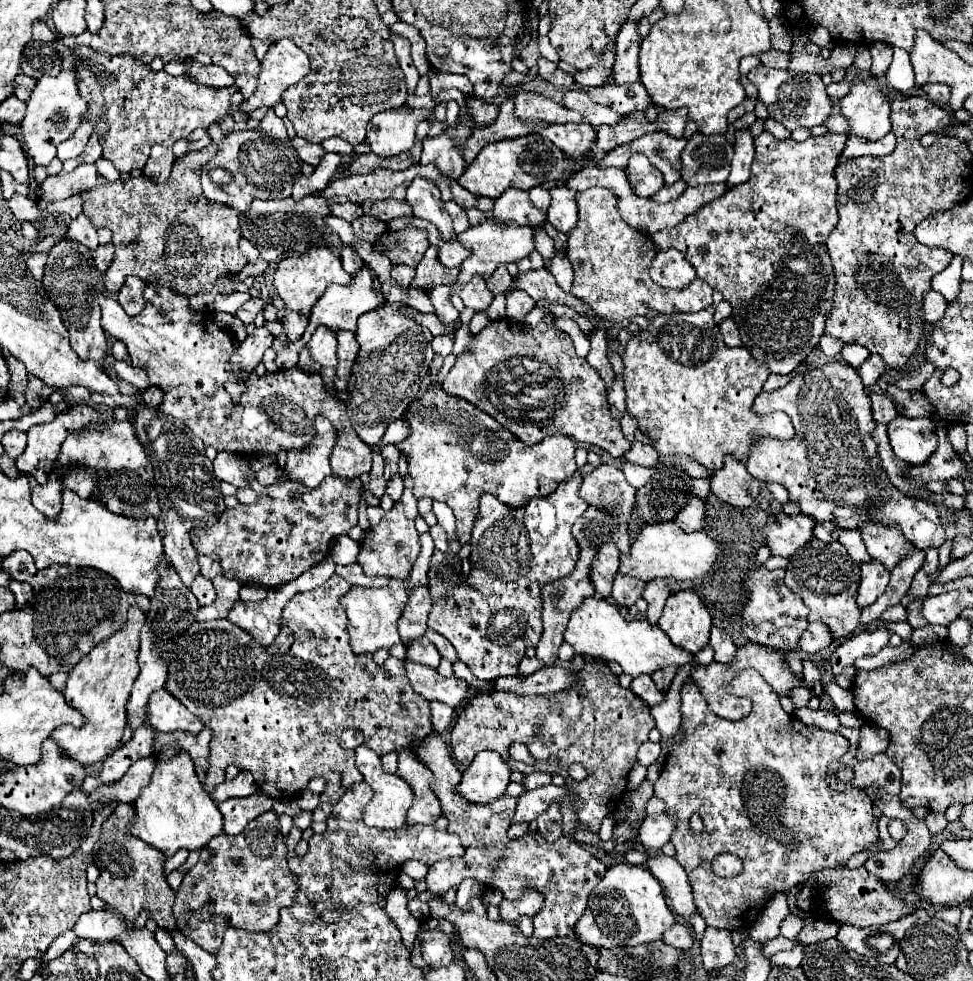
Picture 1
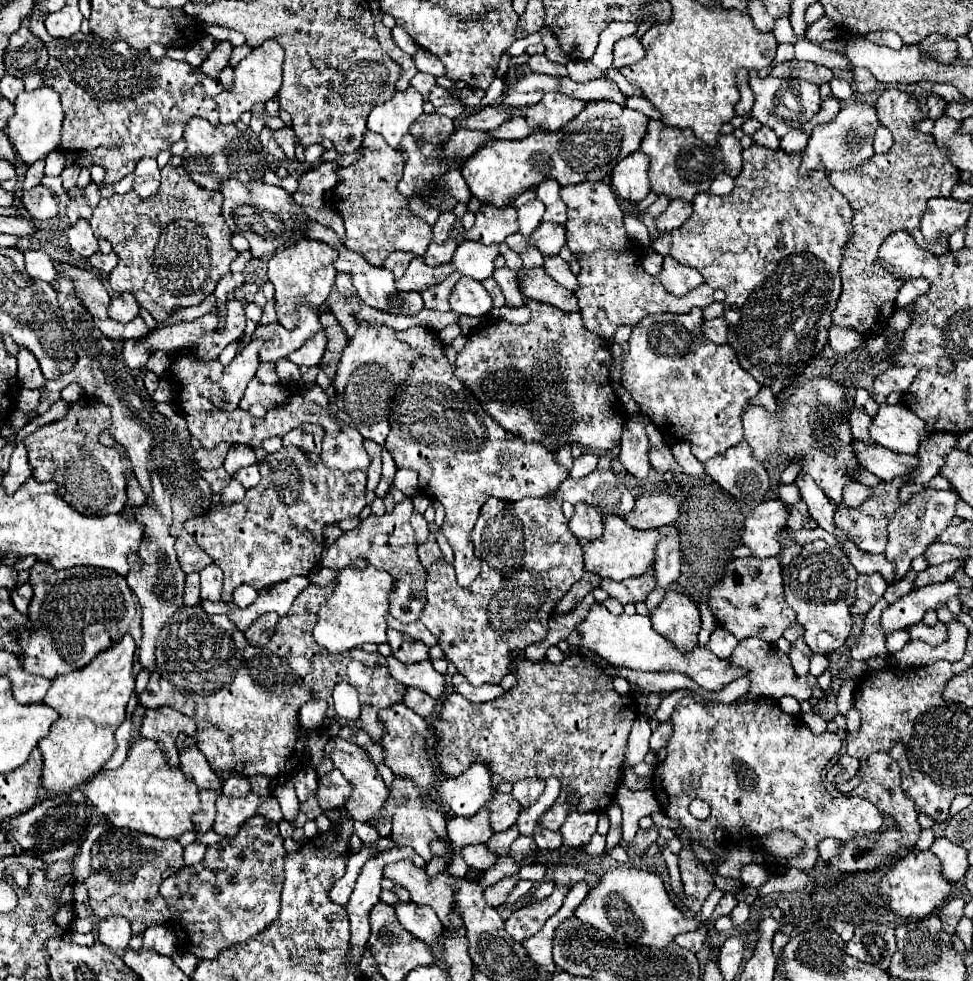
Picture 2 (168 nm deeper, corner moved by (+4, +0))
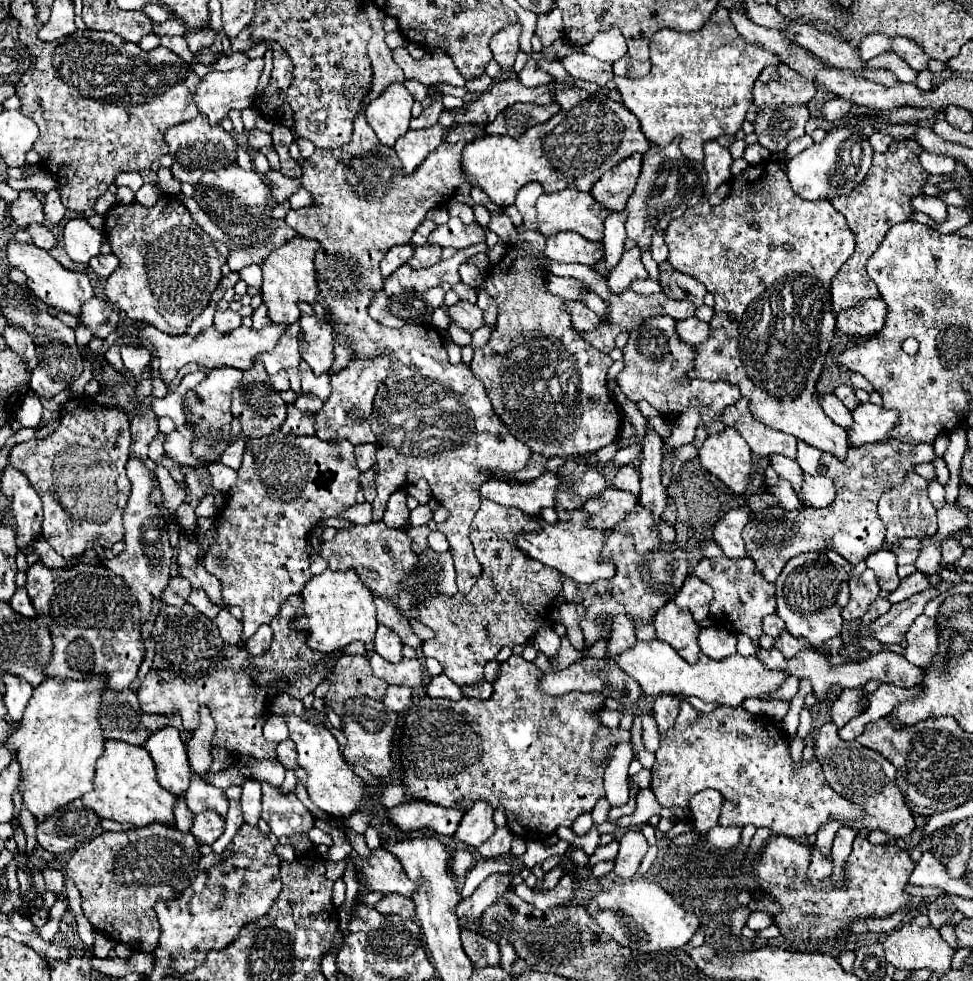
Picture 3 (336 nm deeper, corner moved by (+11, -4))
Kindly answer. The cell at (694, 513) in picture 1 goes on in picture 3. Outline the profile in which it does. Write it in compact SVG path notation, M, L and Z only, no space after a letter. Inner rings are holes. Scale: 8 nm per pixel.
M608 487L608 489L600 491L596 497L588 499L584 503L582 511L586 511L590 515L588 527L606 531L606 529L612 529L614 525L618 525L634 509L636 501L638 499L632 493Z

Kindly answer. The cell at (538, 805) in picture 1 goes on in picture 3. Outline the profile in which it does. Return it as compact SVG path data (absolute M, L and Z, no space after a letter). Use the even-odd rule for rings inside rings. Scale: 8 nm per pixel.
M478 801L468 809L454 833L454 839L470 845L470 847L480 847L490 835L494 835L496 825L492 821L494 809L486 801Z

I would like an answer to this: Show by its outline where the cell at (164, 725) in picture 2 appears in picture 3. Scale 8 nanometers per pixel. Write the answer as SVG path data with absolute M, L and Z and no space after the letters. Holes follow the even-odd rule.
M174 727L160 729L160 733L154 733L144 747L156 763L158 783L176 797L184 795L192 771L188 765L186 745L180 739L180 731Z

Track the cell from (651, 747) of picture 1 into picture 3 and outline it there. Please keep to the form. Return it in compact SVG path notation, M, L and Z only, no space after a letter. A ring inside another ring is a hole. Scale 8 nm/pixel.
M658 695L654 701L654 719L658 723L660 733L664 733L666 729L670 729L674 725L674 719L680 711L680 699L674 695Z

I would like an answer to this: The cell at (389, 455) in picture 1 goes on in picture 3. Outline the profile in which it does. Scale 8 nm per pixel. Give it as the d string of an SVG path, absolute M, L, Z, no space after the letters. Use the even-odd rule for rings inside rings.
M370 467L368 471L364 471L364 473L360 473L360 487L362 487L362 493L364 493L364 497L366 497L366 501L368 503L372 503L374 501L374 497L376 497L376 485L374 485L374 467Z

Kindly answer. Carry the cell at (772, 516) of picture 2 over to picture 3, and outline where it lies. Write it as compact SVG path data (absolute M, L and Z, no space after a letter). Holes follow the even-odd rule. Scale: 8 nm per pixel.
M738 507L738 509L730 509L714 527L714 541L722 547L724 555L730 559L738 559L738 557L746 557L746 547L742 541L742 529L748 523L748 515L750 511L746 507Z

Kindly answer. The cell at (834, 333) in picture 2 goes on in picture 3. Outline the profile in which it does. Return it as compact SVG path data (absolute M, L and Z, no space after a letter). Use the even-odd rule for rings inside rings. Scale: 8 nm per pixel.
M880 297L866 299L860 301L854 309L850 307L838 313L836 327L854 337L868 337L884 327L886 315L888 315L888 305Z

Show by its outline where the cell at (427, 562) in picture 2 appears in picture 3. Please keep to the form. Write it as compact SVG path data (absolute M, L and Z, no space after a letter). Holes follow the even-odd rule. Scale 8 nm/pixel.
M408 525L406 533L408 533L408 537L412 539L412 551L414 551L414 553L420 553L422 549L428 547L428 533L430 533L428 525L422 525L422 527Z

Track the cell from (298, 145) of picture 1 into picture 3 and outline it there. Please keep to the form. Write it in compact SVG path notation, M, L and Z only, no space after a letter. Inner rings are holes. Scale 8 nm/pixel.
M250 129L250 131L246 131L246 139L248 139L248 145L252 147L252 149L262 149L262 147L268 147L268 145L272 145L272 139L270 139L270 133L264 133L264 131L260 131L260 129Z

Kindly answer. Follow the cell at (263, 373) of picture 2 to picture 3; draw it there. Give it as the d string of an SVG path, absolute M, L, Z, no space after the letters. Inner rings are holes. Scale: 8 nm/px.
M260 365L246 369L242 373L244 373L242 383L238 385L238 389L232 389L232 415L240 421L242 433L246 437L270 435L286 419L286 403L282 401L280 393L270 385L268 373Z

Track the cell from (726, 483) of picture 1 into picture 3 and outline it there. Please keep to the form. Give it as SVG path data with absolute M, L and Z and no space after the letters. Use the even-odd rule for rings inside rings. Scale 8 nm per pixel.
M734 427L710 435L700 447L700 463L704 469L724 481L734 493L744 495L750 489L752 453L744 437Z

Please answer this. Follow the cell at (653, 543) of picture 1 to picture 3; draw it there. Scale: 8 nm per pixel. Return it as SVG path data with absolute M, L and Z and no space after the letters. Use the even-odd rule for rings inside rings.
M570 511L570 521L556 521L556 523L546 523L542 517L534 517L538 523L538 531L528 531L528 533L518 533L516 535L516 545L526 553L528 557L540 561L546 567L558 569L560 573L572 577L576 583L594 583L598 579L610 579L614 575L614 565L608 563L598 563L606 531L594 531L586 527L586 513Z

